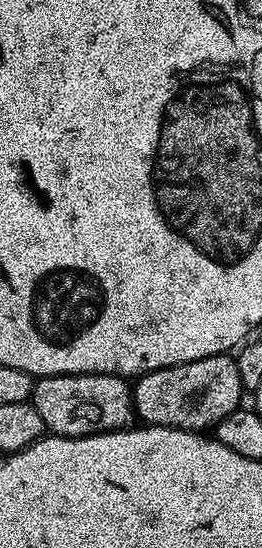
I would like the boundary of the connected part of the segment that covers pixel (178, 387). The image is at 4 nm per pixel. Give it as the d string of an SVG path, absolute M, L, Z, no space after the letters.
M230 353L205 356L201 360L141 374L136 382L139 382L133 386L136 415L148 426L168 426L174 430L210 431L218 422L225 420L229 412L240 409L242 402L239 401L245 397L241 375L237 372L237 364Z

